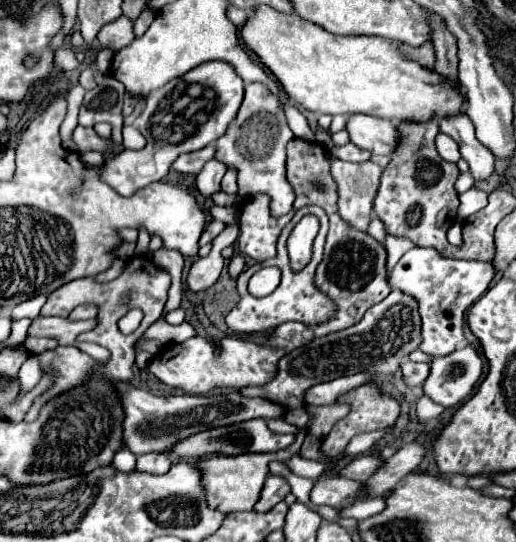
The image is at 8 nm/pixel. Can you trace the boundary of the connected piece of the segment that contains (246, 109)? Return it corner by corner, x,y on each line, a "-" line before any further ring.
248,84
244,90
244,102
228,126
226,134
216,140
218,162
226,162
228,168
234,168
238,174
238,190
242,196
250,194
268,194
272,198
272,212
276,216
286,214
292,208
294,192
286,180
284,164
286,164
286,144
294,134
286,124
284,110
280,100
262,84

